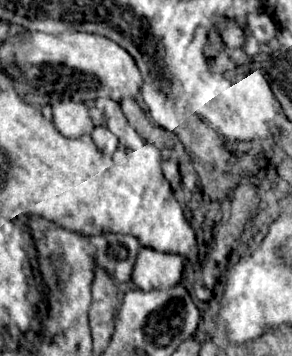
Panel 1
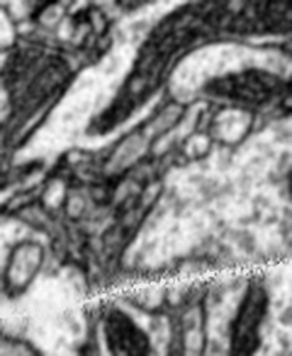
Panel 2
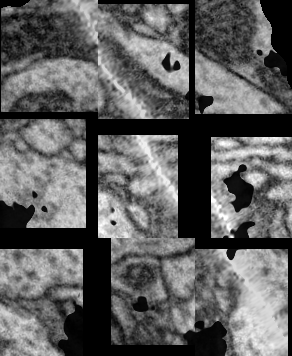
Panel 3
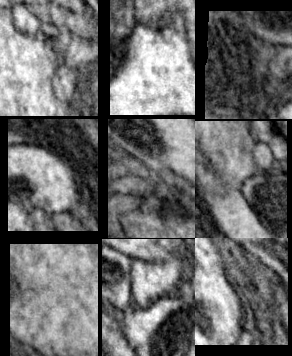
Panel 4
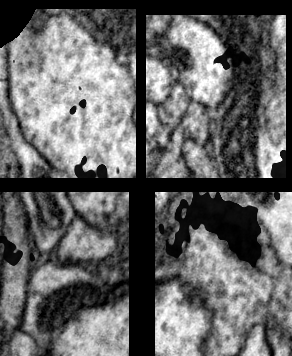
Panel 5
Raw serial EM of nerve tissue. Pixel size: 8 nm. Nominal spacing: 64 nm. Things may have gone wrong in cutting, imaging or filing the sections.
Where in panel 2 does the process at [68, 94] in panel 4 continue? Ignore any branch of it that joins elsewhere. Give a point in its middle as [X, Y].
[150, 193]

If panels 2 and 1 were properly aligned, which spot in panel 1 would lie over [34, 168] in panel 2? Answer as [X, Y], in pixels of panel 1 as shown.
[289, 163]

